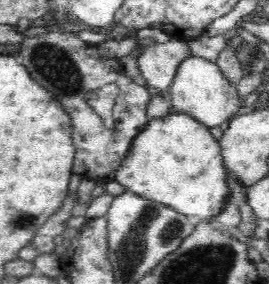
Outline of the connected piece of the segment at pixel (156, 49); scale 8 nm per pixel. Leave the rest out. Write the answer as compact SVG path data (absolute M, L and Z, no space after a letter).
M171 36L170 42L149 42L147 46L143 46L135 58L135 65L139 75L149 86L160 90L168 89L177 65L189 53L189 46L185 39Z

